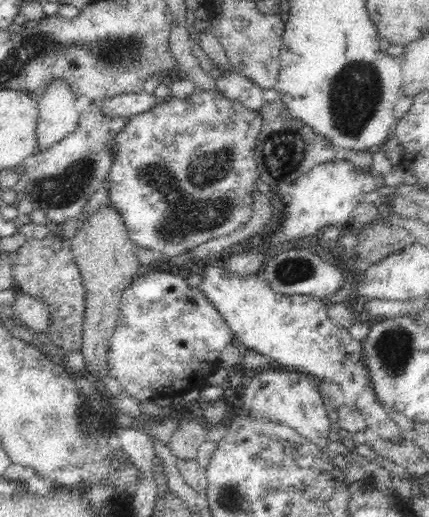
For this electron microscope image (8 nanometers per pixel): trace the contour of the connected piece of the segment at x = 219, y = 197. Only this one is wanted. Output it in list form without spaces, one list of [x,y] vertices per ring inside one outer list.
[[[197,88],[193,95],[187,99],[168,97],[162,103],[157,104],[156,107],[152,107],[150,111],[132,116],[129,120],[128,125],[124,127],[124,131],[116,135],[114,141],[110,143],[110,148],[113,149],[113,160],[104,184],[109,189],[108,206],[116,210],[116,212],[120,212],[134,247],[145,247],[154,252],[158,251],[164,258],[169,259],[188,252],[194,247],[210,241],[210,239],[230,235],[232,231],[240,229],[252,217],[254,181],[259,177],[257,163],[255,162],[255,148],[260,129],[262,129],[262,123],[264,123],[263,115],[260,111],[244,108],[242,104],[228,99],[216,89],[202,90]]]

